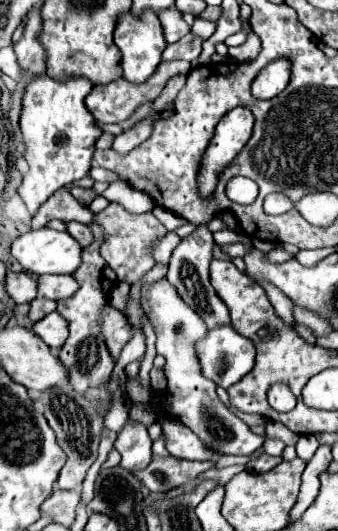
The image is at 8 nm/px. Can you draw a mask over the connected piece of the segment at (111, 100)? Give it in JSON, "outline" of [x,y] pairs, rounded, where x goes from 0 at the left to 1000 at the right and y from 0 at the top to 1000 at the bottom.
{"outline":[[[503,115],[503,119],[473,119],[467,130],[456,134],[456,141],[426,160],[391,160],[367,149],[343,149],[314,160],[284,160],[284,164],[272,164],[266,179],[254,183],[254,202],[290,232],[361,232],[373,224],[385,224],[414,198],[462,190],[473,183],[479,168],[491,164],[497,149],[509,149],[515,141],[533,141],[533,137],[556,137],[562,130],[568,130],[568,122],[556,115]]]}

